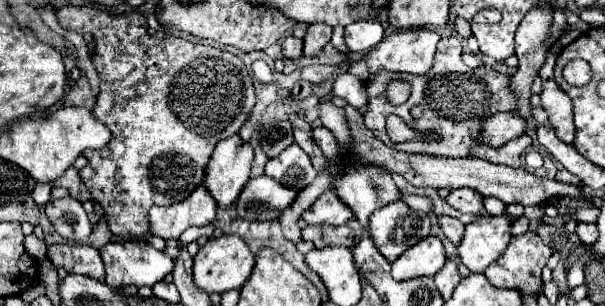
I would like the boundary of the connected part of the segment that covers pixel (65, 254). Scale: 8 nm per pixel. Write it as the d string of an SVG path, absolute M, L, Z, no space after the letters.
M50 245L46 257L54 265L54 269L64 269L66 273L92 277L98 281L105 279L105 267L100 251L90 245Z

